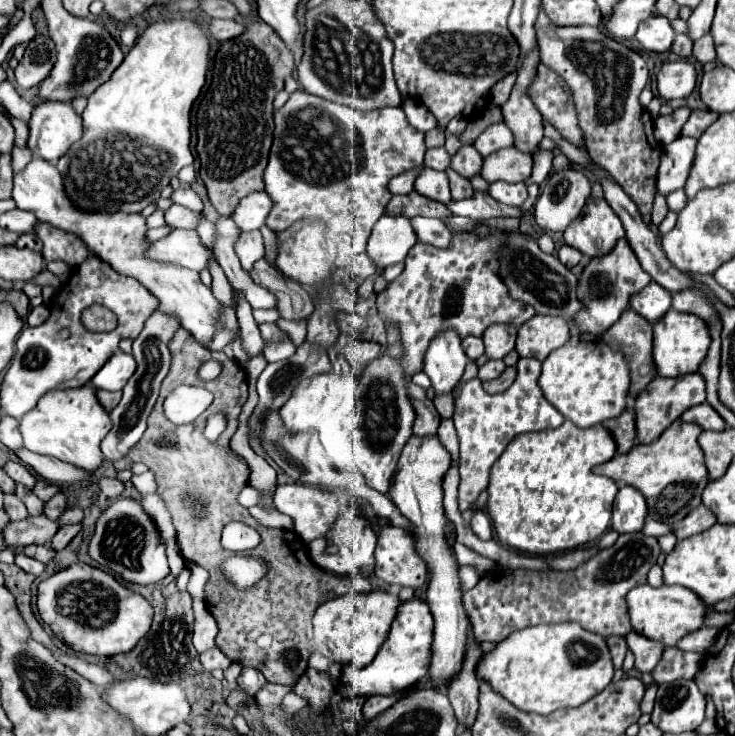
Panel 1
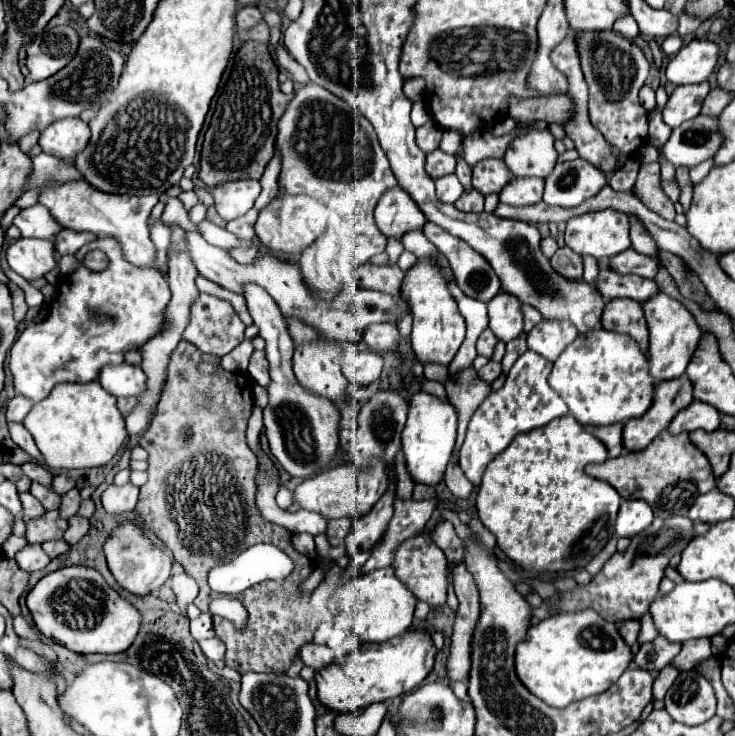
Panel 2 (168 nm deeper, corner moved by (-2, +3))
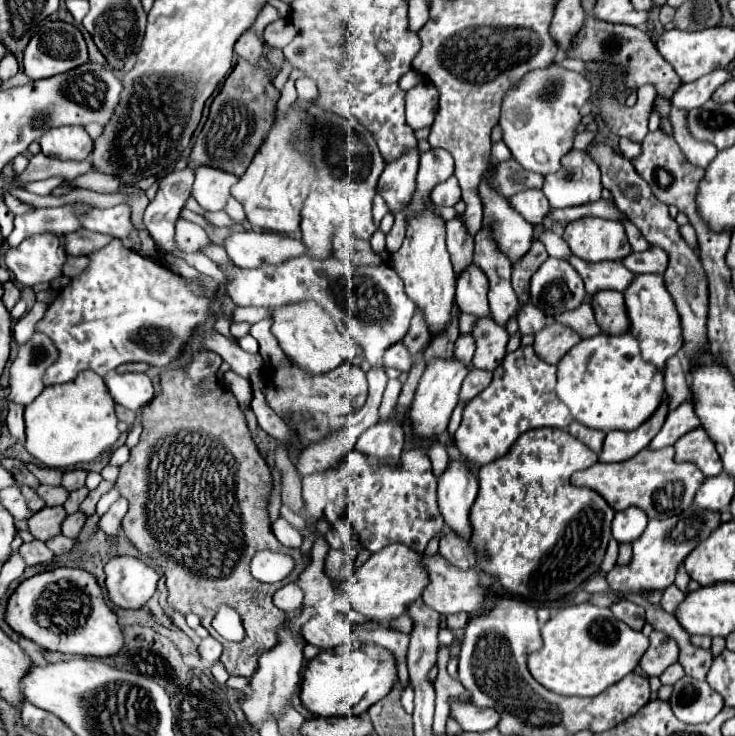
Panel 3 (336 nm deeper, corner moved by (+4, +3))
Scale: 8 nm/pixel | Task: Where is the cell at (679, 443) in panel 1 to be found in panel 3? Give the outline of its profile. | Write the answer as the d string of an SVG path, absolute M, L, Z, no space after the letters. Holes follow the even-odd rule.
M671 446L661 450L645 448L637 456L623 462L597 462L587 470L575 472L571 476L571 484L595 490L609 502L615 512L637 506L649 518L671 518L671 514L681 514L691 506L697 488L705 480L703 472L695 464L677 464L673 460L673 454L675 450Z

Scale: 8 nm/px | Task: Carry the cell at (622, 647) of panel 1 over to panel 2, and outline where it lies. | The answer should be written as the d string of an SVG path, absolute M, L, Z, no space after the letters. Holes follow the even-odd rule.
M627 620L627 622L619 622L617 630L621 634L621 638L625 638L627 646L633 646L639 634L639 620Z

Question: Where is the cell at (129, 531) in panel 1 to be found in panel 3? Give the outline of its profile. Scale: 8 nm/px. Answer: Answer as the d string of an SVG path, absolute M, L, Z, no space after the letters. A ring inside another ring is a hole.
M111 558L105 566L105 574L109 600L119 608L137 610L145 606L157 590L159 574L139 558Z

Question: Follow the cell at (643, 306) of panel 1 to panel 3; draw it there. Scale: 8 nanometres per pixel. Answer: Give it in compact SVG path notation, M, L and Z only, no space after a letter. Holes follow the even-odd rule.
M569 256L567 262L583 278L589 296L595 294L597 290L623 292L633 280L633 274L627 268L623 268L621 262L583 262L581 258L575 256Z

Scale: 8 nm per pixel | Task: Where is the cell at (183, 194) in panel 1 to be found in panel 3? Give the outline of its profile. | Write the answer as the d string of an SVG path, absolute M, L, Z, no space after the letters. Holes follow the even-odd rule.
M187 220L177 222L175 242L177 246L181 246L181 250L187 250L187 252L203 252L203 248L211 244L211 240L207 238L207 232L201 226Z

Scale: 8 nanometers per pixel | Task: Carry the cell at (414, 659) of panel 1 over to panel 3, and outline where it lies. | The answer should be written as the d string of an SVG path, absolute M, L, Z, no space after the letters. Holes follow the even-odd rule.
M355 644L339 646L319 652L307 662L301 682L301 704L313 716L335 718L335 716L361 716L389 694L397 678L395 658L381 646L375 644Z

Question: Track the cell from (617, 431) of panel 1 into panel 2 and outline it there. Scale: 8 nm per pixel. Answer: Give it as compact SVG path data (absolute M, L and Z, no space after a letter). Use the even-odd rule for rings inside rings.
M621 422L613 426L595 426L591 432L607 446L611 458L617 458L623 454L623 424Z

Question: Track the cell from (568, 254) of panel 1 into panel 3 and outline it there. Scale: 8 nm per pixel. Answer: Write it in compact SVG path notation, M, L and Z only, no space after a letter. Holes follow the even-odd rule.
M547 258L547 262L531 278L531 304L545 312L547 320L581 306L587 298L583 280L561 258Z

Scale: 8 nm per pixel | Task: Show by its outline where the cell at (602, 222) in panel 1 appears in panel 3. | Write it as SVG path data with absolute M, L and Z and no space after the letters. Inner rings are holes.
M579 218L567 224L563 240L575 256L587 262L621 260L631 254L631 246L623 226L613 220Z

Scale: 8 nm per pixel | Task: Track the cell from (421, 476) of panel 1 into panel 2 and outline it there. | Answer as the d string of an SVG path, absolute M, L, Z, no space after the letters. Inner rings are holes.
M417 392L409 400L409 418L403 430L403 456L405 468L415 484L437 486L445 478L457 432L457 414L449 402L443 402L427 392Z

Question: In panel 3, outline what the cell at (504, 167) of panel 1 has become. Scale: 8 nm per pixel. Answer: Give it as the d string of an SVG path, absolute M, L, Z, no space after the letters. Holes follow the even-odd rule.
M551 64L543 70L531 70L523 76L515 88L507 90L501 104L503 142L509 146L513 158L531 172L551 174L561 170L561 158L573 148L575 130L581 124L581 106L591 98L593 82L573 70L559 64Z

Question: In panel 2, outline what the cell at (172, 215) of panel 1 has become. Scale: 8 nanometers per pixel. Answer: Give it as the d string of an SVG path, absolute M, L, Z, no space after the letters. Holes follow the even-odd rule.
M201 220L197 224L199 232L205 236L205 240L213 246L219 246L219 248L225 248L225 250L231 250L235 246L251 246L251 242L239 242L231 232L227 232L225 228L219 228L215 226L213 222L209 220Z

